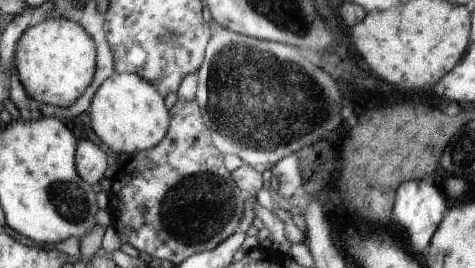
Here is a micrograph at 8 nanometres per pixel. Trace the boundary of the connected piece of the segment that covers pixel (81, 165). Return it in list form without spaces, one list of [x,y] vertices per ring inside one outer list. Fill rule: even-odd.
[[[88,139],[78,141],[75,151],[75,163],[78,166],[79,175],[88,184],[99,183],[107,169],[107,154],[99,146]]]

